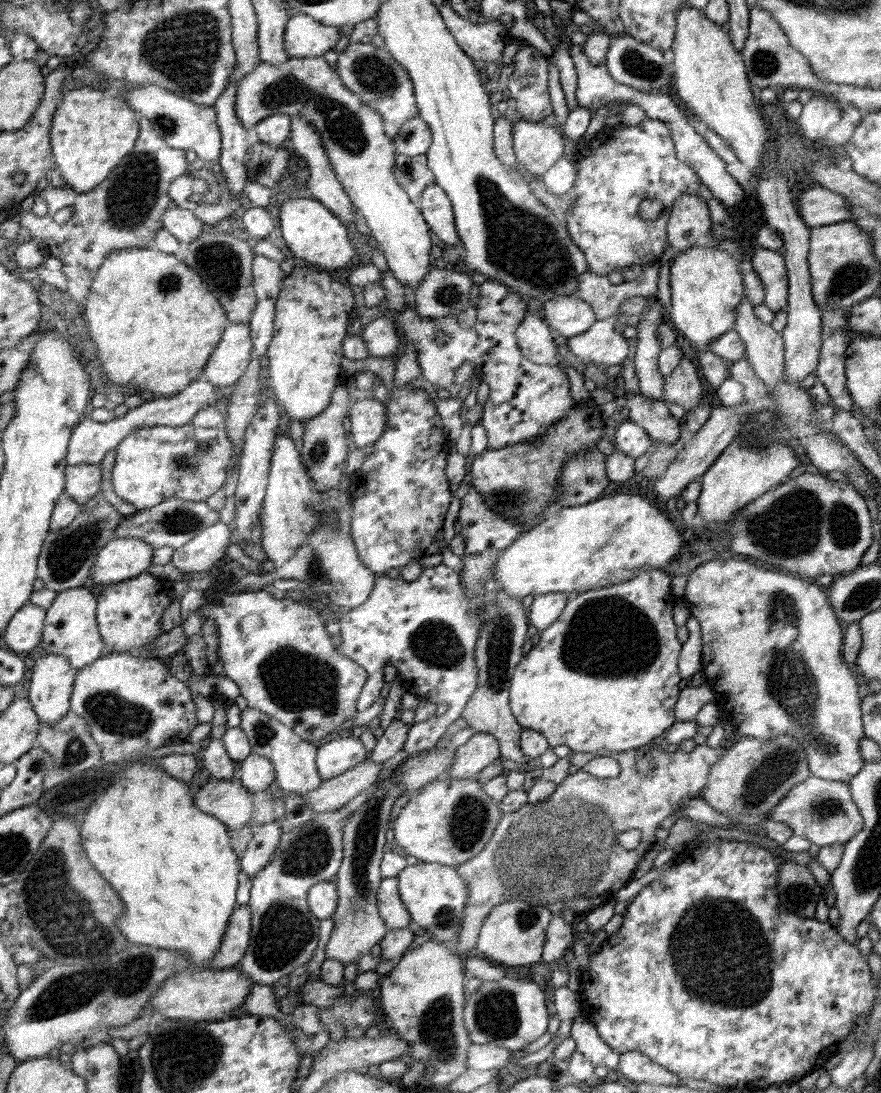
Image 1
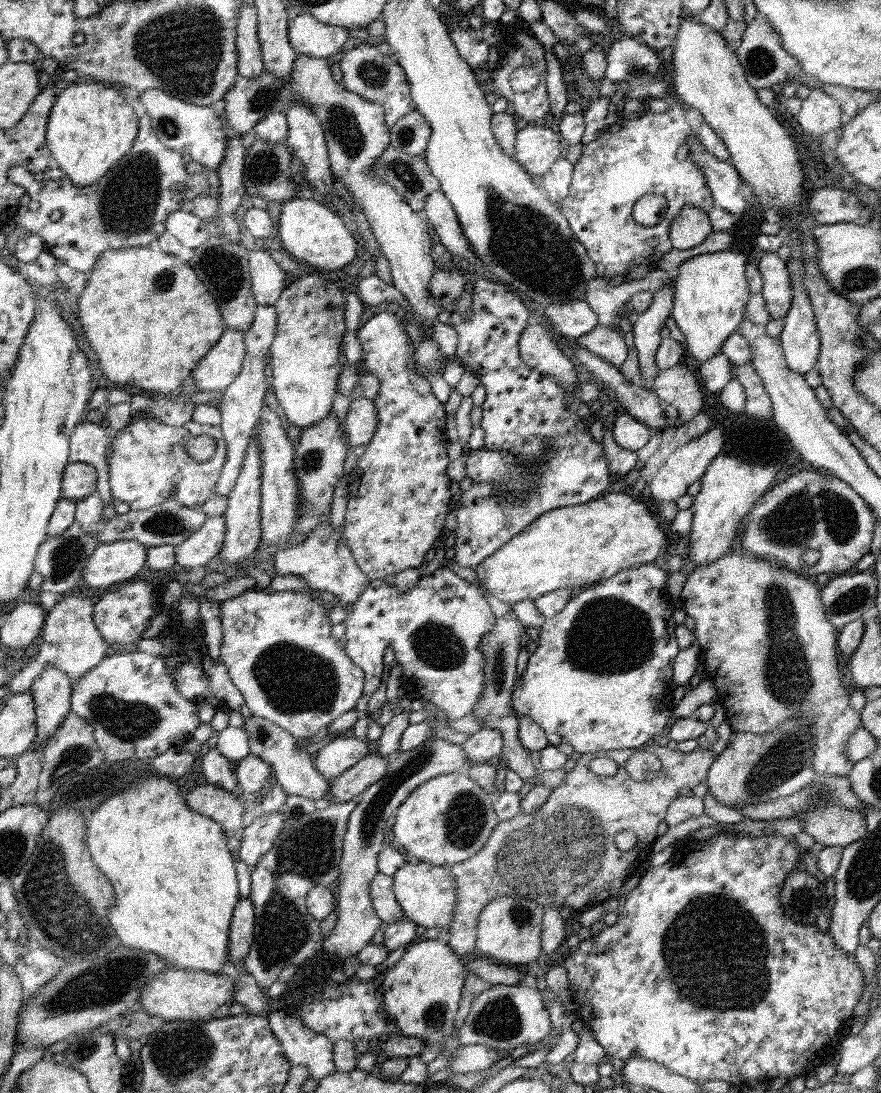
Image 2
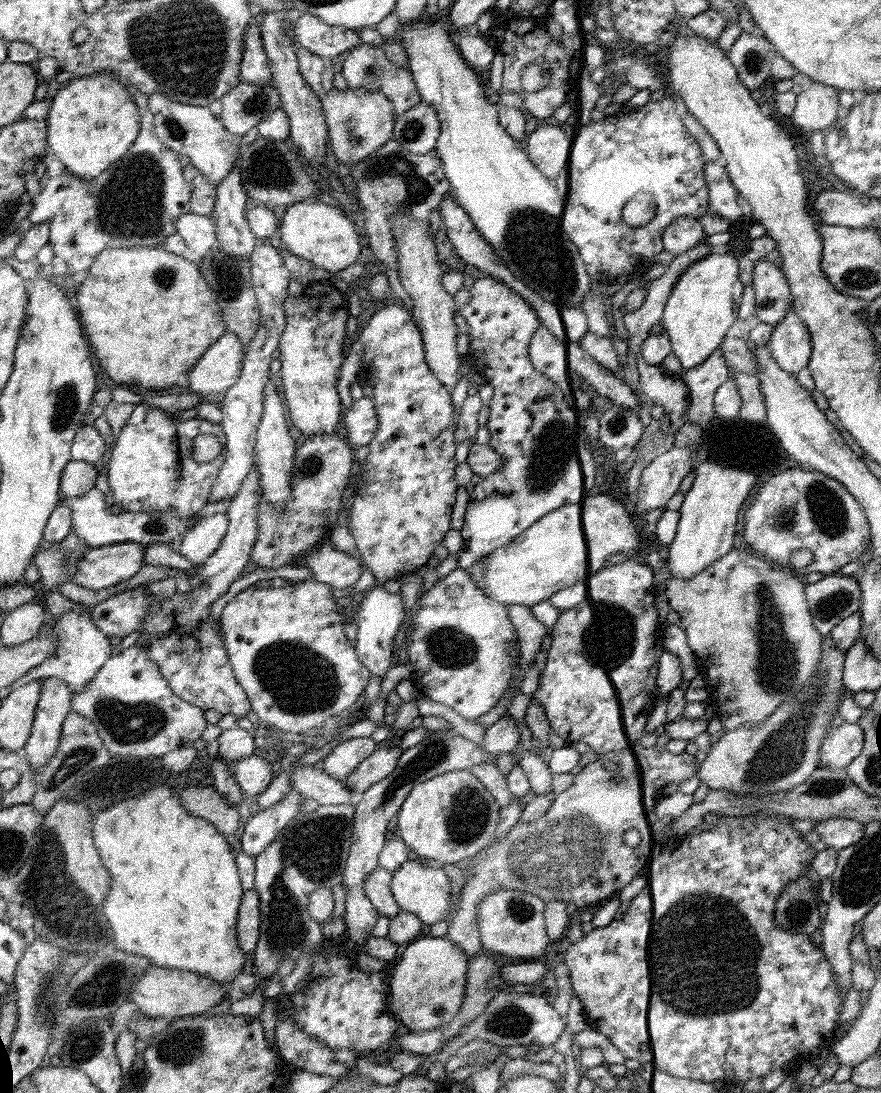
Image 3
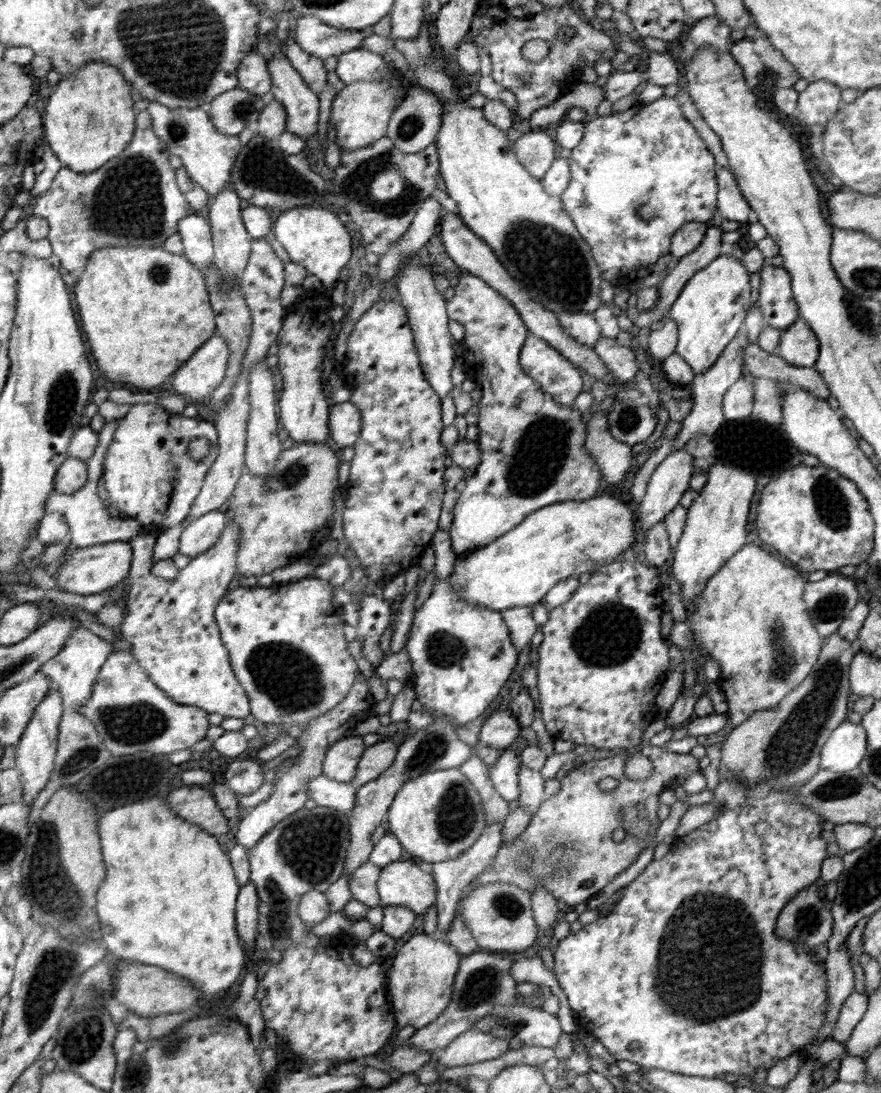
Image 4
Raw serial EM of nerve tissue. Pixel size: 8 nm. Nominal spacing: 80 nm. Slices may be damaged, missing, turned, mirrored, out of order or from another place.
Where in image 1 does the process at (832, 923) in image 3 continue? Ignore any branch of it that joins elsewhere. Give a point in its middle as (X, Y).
(874, 863)

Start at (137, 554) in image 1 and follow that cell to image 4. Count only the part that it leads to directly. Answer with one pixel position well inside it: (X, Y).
(93, 570)

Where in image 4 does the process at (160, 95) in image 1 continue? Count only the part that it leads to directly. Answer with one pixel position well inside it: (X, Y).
(207, 156)

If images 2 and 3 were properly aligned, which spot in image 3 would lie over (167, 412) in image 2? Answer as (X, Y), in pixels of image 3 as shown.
(170, 412)

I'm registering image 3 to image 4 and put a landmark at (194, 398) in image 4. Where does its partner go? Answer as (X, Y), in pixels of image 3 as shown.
(198, 398)

